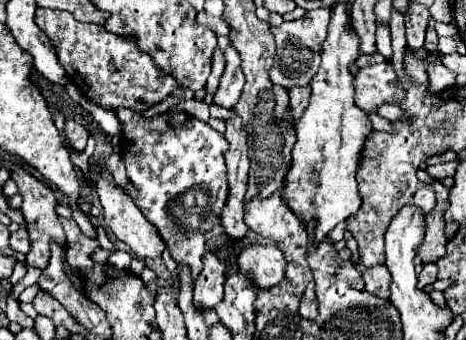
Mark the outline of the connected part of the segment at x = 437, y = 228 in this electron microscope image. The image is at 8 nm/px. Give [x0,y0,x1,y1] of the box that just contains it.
[417,181,449,263]

